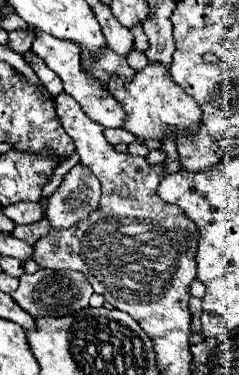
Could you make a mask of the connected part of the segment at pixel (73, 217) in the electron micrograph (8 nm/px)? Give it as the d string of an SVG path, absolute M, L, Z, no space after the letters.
M83 164L73 166L55 194L49 196L47 218L53 228L69 228L97 208L101 184Z

